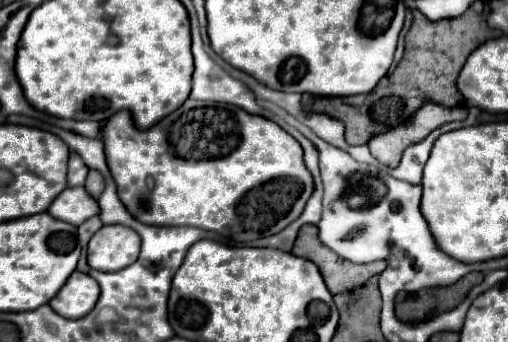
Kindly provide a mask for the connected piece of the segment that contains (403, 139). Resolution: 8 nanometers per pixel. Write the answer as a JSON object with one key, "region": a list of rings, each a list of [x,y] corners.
{"region":[[[424,102],[424,106],[418,108],[412,114],[412,118],[408,118],[404,124],[400,124],[396,128],[390,128],[384,134],[372,136],[372,140],[368,142],[370,154],[380,164],[384,164],[388,168],[394,168],[394,166],[398,166],[402,150],[406,146],[424,140],[438,126],[442,126],[446,122],[462,120],[466,116],[468,116],[466,106],[448,108],[448,106],[440,106],[436,102]]]}

